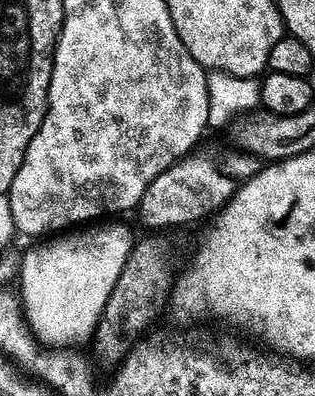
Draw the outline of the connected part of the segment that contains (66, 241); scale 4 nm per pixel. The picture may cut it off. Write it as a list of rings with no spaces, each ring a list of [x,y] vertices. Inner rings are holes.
[[[122,224],[78,233],[65,235],[58,242],[39,243],[42,245],[27,252],[20,272],[25,325],[41,345],[56,350],[87,345],[84,343],[97,335],[107,304],[136,243],[136,235]]]

